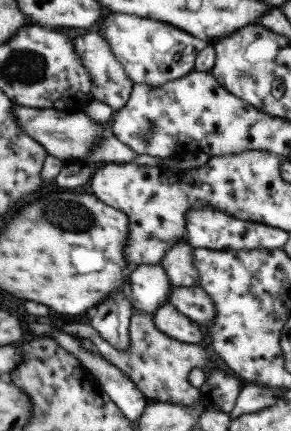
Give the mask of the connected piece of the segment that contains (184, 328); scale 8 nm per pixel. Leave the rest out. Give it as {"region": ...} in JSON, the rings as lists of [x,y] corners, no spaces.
{"region":[[[168,301],[153,311],[151,320],[158,331],[176,341],[196,344],[202,339],[198,323],[182,315]]]}

